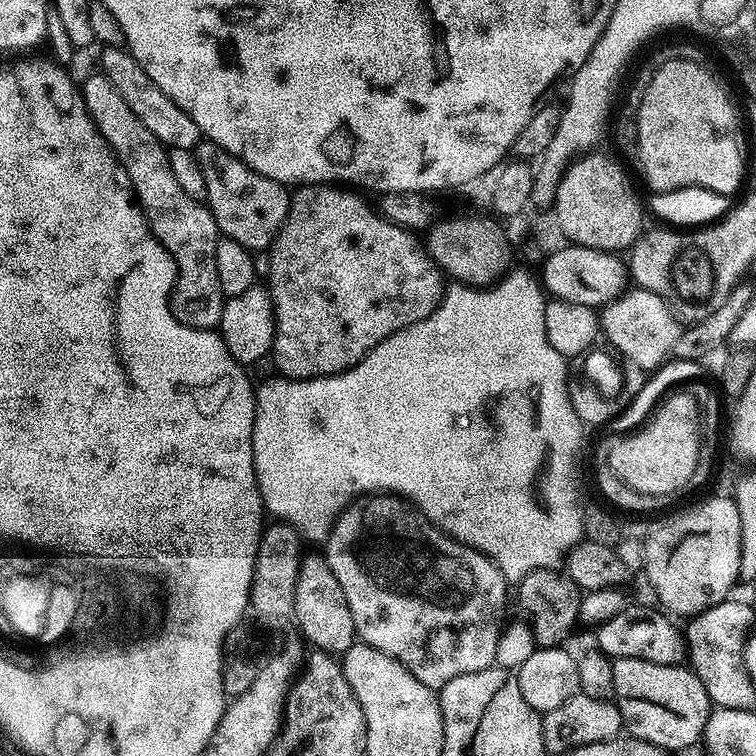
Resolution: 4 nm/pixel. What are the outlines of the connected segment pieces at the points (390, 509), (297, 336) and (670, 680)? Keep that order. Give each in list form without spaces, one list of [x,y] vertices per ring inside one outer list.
[[[369,494],[357,499],[340,513],[332,527],[326,541],[326,559],[330,570],[334,570],[334,578],[338,578],[338,586],[342,586],[342,594],[346,594],[357,637],[402,662],[418,682],[439,690],[462,674],[474,674],[496,664],[510,584],[494,561],[473,548],[461,547],[460,560],[452,552],[443,552],[428,537],[437,535],[434,525],[416,524],[416,520],[416,509],[395,494]]]
[[[306,184],[297,187],[291,193],[284,224],[280,228],[280,233],[276,235],[276,239],[272,241],[268,252],[270,270],[266,277],[268,297],[272,300],[272,313],[276,316],[276,333],[272,339],[270,355],[275,364],[275,371],[281,377],[290,380],[313,380],[319,376],[336,376],[340,372],[345,372],[346,369],[353,368],[371,348],[378,346],[378,342],[426,318],[444,299],[446,277],[440,271],[440,266],[432,261],[425,241],[417,233],[407,228],[399,228],[394,222],[387,220],[373,205],[372,209],[360,196],[363,195],[359,191],[330,184]]]
[[[615,658],[614,703],[624,715],[624,728],[635,739],[644,740],[665,750],[699,745],[708,721],[710,701],[706,686],[691,667],[680,664],[646,662],[642,658]]]

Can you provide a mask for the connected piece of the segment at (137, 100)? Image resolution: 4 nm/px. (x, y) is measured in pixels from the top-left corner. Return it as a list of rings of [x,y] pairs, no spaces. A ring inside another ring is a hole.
[[[104,48],[101,53],[99,71],[108,79],[110,86],[114,86],[114,90],[118,90],[118,94],[122,94],[126,106],[130,106],[130,110],[134,110],[134,115],[140,119],[142,126],[146,126],[146,130],[150,130],[150,134],[154,134],[154,138],[158,138],[169,149],[192,150],[201,143],[200,131],[198,126],[194,126],[190,114],[186,114],[186,110],[182,110],[178,106],[174,106],[174,102],[170,102],[170,98],[166,98],[166,94],[162,94],[162,90],[158,90],[158,86],[154,86],[150,74],[146,74],[146,70],[142,70],[142,66],[138,66],[138,62],[132,57],[131,52],[124,48]]]

